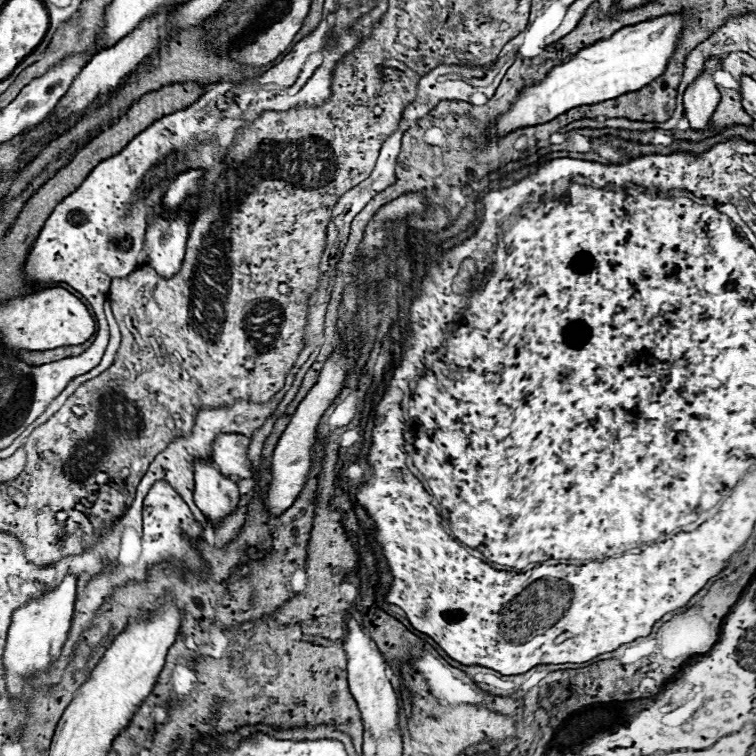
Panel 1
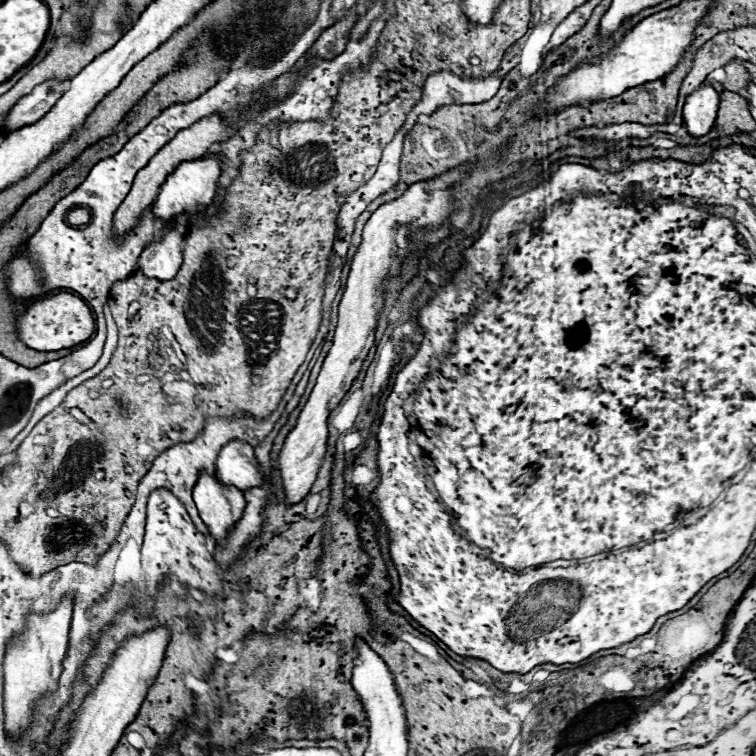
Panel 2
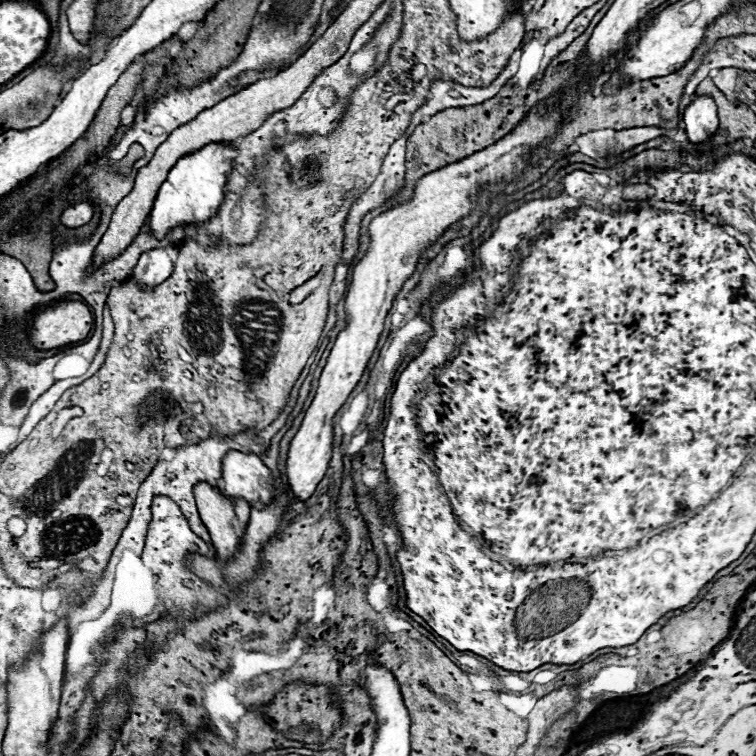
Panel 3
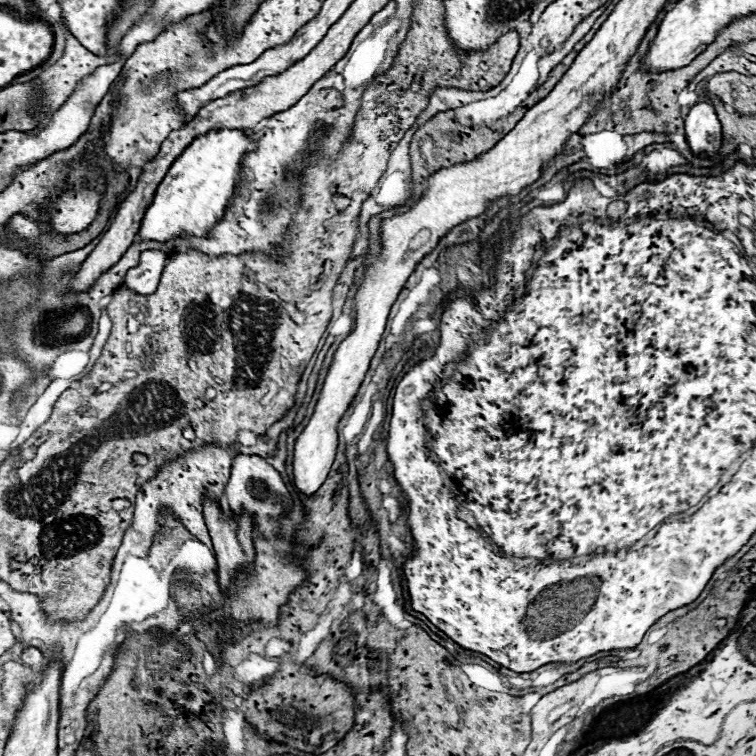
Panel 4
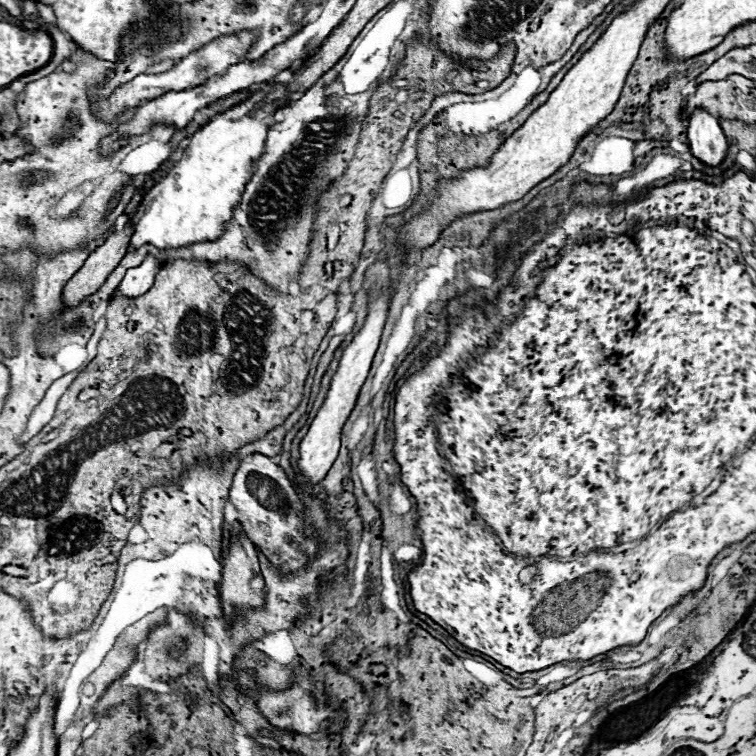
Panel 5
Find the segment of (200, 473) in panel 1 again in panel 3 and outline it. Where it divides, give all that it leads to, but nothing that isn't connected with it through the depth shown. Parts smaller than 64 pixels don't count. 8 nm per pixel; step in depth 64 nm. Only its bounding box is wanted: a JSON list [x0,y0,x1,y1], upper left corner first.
[194,482,246,558]

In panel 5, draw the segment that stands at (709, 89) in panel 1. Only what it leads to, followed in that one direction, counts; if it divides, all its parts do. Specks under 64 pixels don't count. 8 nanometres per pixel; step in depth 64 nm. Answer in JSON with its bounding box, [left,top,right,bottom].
[688,108,728,166]

